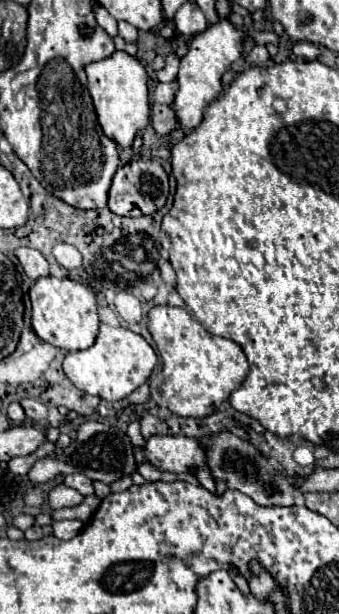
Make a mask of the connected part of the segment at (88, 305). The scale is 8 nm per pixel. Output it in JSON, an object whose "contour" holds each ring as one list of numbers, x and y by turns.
{"contour":[[41,277,29,289,29,297,33,305,33,315,31,315,33,329,41,341,51,343,65,351,89,349,95,343,99,331,99,315,97,315,95,293,89,287,69,277,63,279]]}

